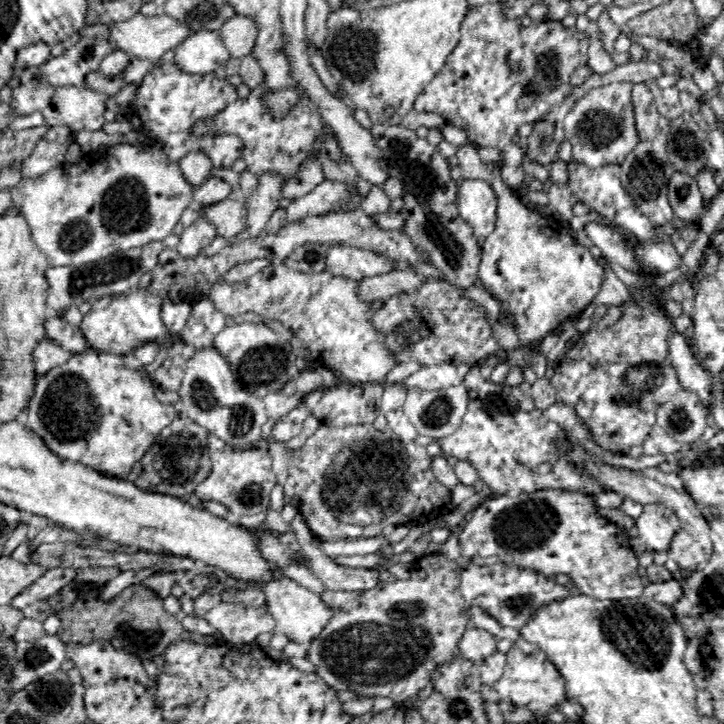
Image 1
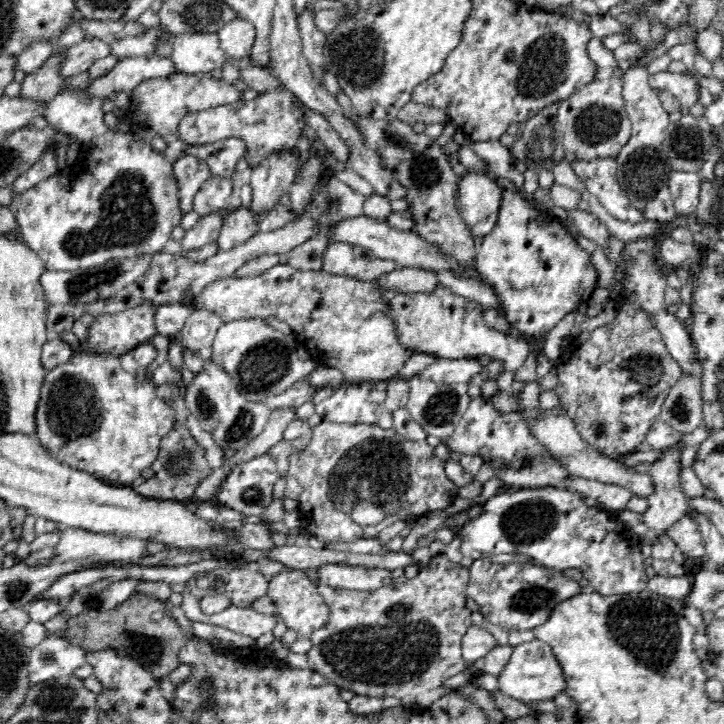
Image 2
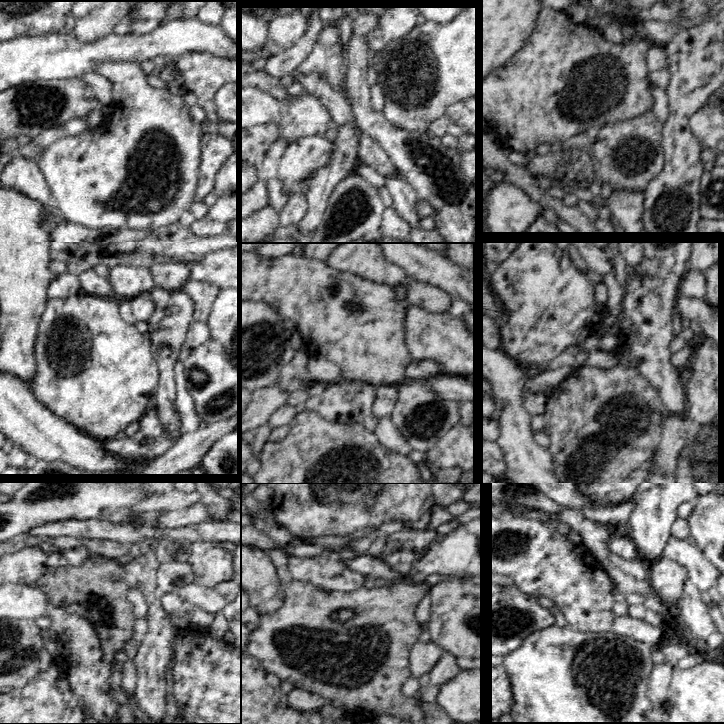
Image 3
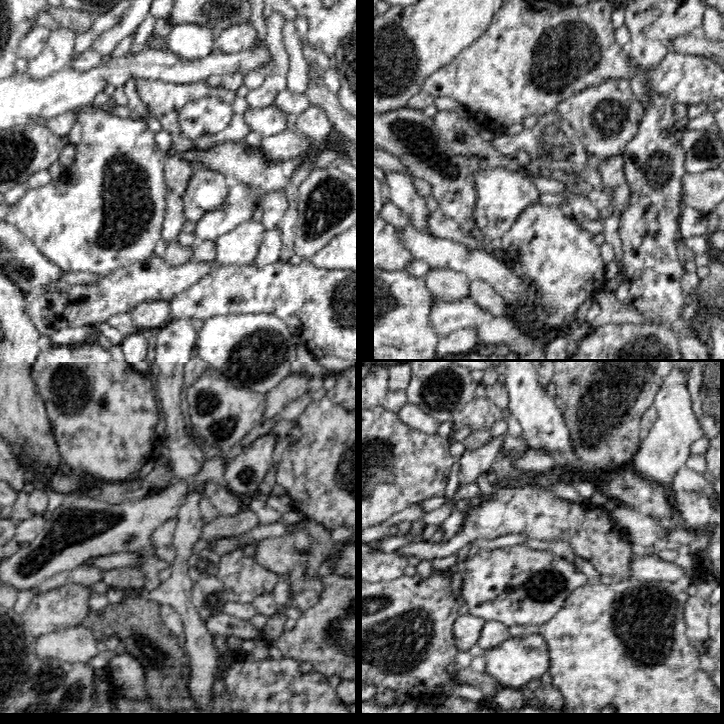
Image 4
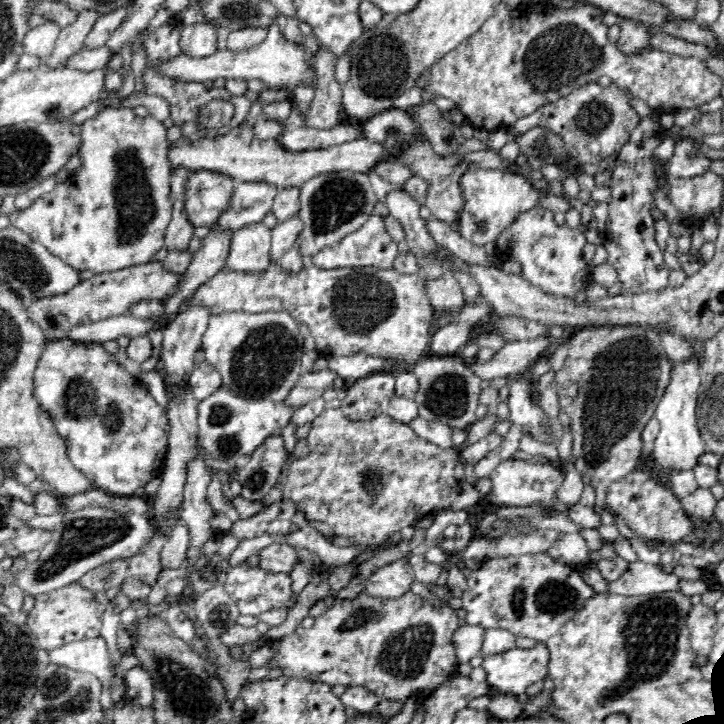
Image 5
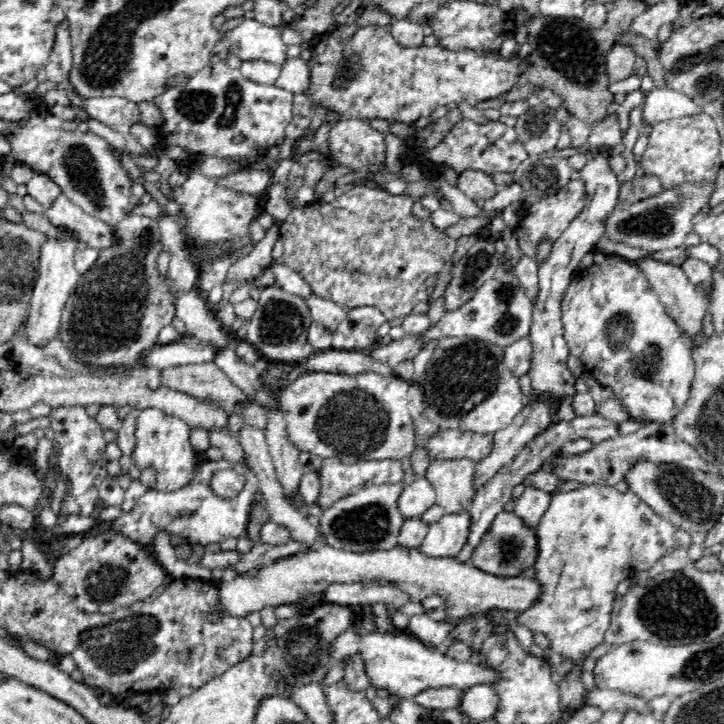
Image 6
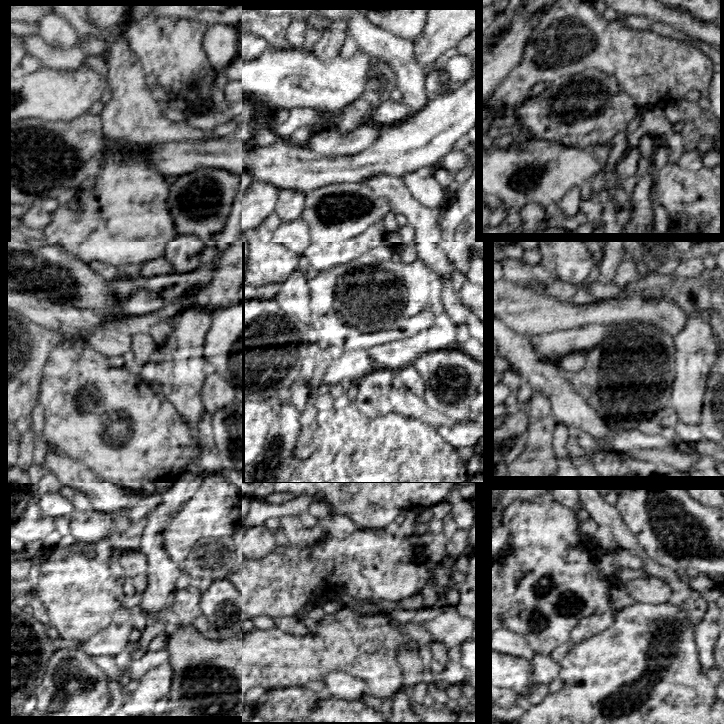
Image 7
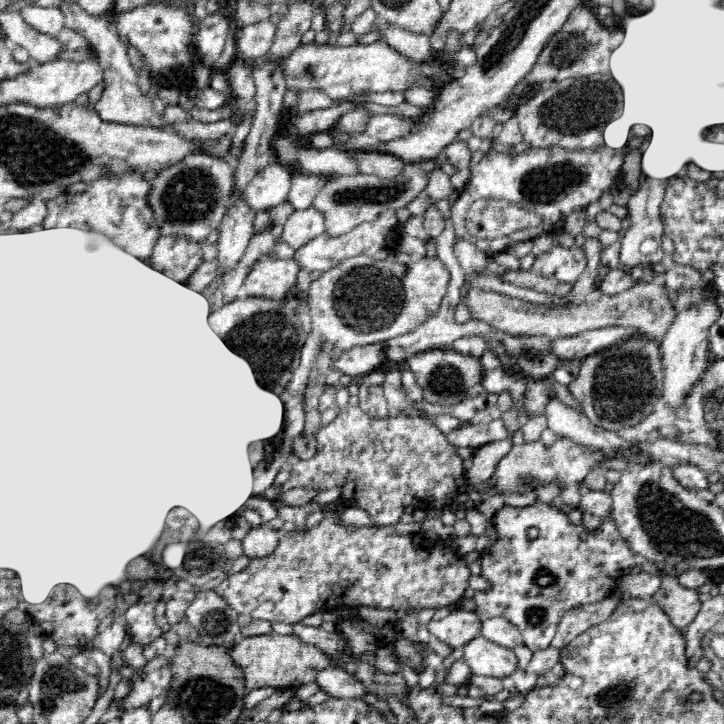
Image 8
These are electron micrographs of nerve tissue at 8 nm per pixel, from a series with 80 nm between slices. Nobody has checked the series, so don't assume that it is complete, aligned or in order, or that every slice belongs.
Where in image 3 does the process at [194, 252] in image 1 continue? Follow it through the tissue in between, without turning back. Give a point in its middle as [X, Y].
[227, 208]

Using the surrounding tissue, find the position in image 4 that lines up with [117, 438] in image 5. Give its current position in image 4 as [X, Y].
[109, 427]

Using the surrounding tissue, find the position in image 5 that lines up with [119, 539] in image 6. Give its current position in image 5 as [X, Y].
[582, 157]

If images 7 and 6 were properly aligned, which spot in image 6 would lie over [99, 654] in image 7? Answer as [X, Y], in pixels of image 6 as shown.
[670, 97]

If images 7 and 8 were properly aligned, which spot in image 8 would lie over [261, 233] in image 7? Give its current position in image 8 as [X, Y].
[269, 223]

